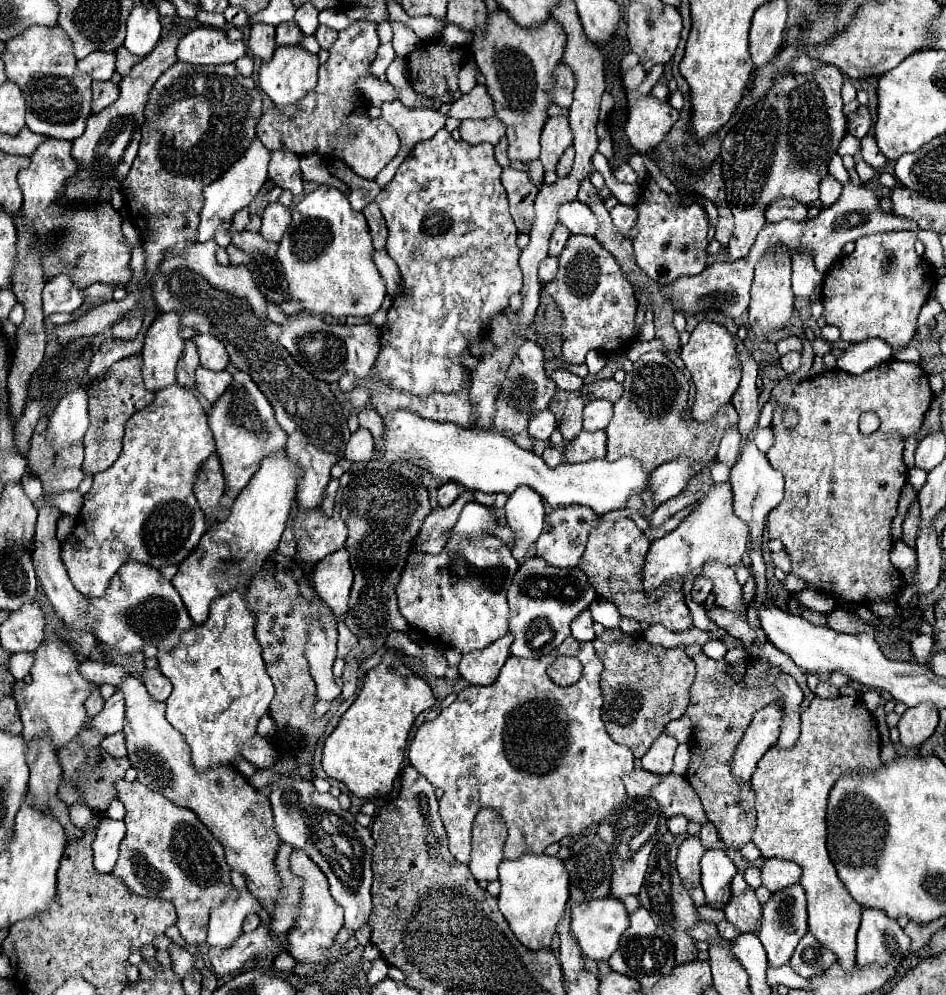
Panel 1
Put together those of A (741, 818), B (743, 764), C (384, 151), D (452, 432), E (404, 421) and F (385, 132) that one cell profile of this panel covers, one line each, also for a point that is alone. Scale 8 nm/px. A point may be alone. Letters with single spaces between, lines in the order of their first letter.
A
B
C F
D E

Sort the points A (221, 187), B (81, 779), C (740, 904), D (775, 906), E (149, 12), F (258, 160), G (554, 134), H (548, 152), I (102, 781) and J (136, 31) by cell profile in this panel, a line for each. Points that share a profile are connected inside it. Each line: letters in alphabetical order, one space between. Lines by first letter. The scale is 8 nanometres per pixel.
A F
B I
C
D
E J
G H

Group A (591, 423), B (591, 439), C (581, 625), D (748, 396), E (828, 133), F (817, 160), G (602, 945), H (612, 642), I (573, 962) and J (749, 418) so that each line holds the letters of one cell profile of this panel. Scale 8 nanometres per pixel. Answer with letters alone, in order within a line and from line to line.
A
B
C
D J
E F
G
H
I

